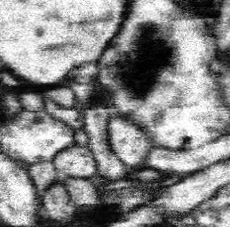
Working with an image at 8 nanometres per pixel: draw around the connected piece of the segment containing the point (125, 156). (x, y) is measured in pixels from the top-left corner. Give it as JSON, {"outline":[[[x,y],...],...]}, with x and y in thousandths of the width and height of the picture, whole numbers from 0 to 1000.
{"outline":[[[578,493],[517,498],[478,542],[483,652],[561,744],[630,736],[648,674],[683,630],[643,595],[643,573],[587,520]]]}

